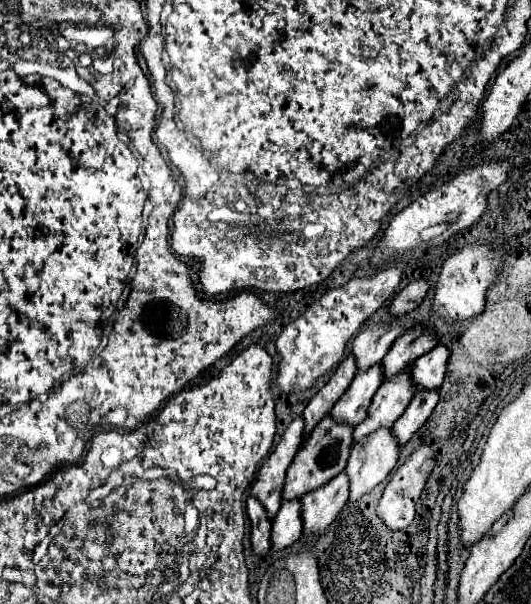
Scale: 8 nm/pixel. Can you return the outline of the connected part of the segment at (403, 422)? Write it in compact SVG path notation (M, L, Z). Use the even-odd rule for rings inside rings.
M417 391L415 393L415 397L411 399L405 413L393 425L393 433L395 433L401 447L427 421L427 417L435 409L437 401L439 401L439 391Z

